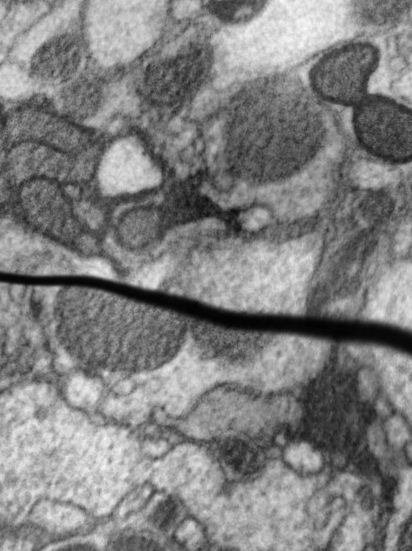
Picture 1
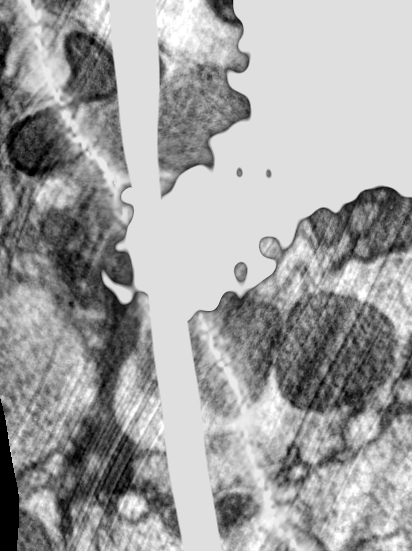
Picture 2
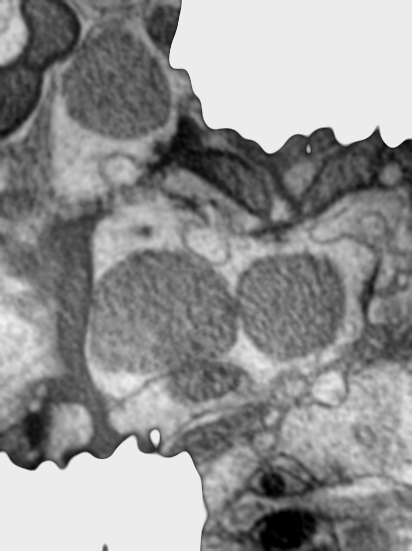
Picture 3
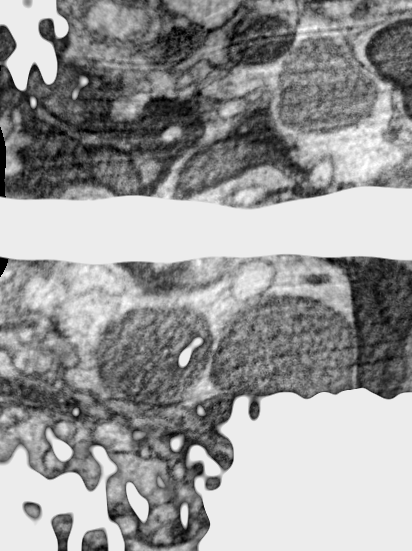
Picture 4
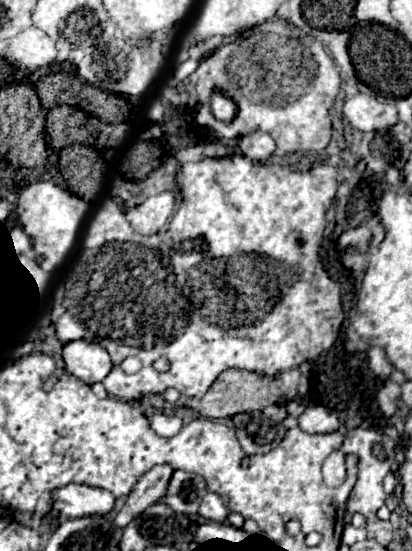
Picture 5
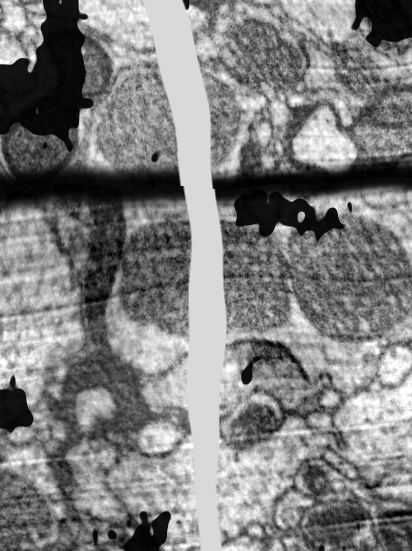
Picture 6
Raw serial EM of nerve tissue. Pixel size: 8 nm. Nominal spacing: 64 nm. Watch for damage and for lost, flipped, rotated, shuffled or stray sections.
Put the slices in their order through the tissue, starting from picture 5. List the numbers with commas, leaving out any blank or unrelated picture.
5, 1, 2, 6, 3, 4

